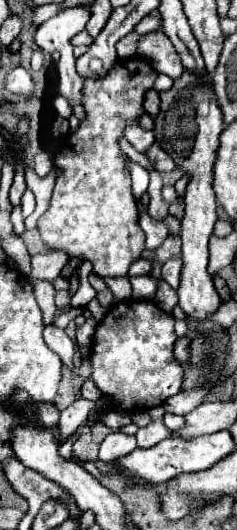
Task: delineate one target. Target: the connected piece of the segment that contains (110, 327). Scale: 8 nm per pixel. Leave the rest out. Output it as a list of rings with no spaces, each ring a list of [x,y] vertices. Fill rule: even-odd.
[[[124,300],[116,302],[104,320],[98,324],[90,352],[92,380],[102,396],[98,400],[78,398],[70,404],[58,422],[64,442],[92,412],[118,408],[118,410],[148,410],[164,404],[170,396],[182,390],[182,366],[174,358],[174,316],[158,308],[156,302]]]

